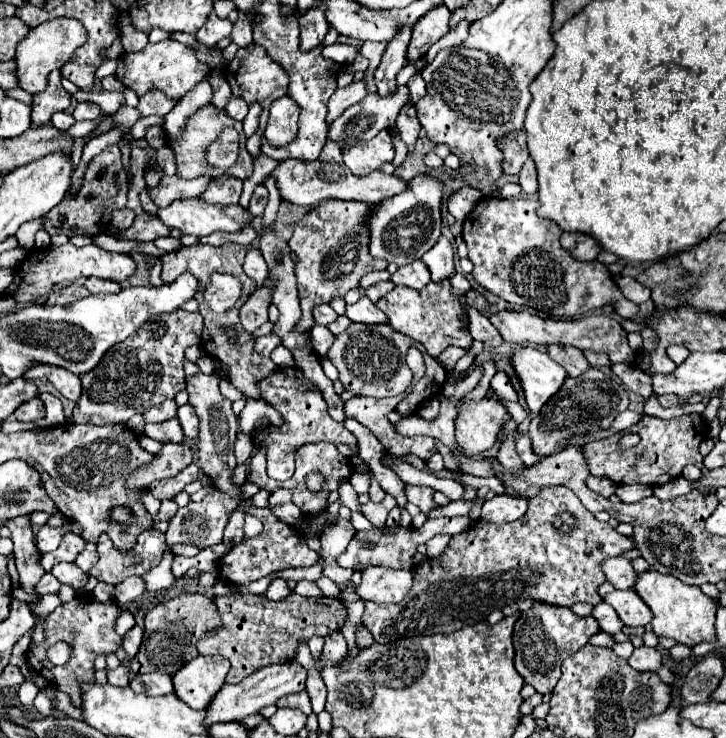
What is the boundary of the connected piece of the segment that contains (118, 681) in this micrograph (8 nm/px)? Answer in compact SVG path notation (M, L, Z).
M120 665L118 669L108 671L108 683L116 687L126 687L130 683L130 669L126 665Z

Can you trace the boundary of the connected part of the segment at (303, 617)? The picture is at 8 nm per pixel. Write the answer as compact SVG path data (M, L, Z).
M232 593L214 597L214 603L222 615L222 629L206 633L198 643L198 651L230 659L232 667L226 675L226 683L240 683L246 675L264 665L292 661L302 641L314 635L326 637L342 631L348 621L348 609L340 599L332 597L302 597L290 593L282 601L270 601L264 595Z

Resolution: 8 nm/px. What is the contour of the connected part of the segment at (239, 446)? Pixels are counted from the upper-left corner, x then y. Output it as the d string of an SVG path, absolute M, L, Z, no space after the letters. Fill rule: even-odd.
M238 433L238 439L234 443L234 453L236 453L236 459L238 459L238 465L240 463L246 463L250 459L254 451L254 443L252 443L252 437L246 435L246 433Z

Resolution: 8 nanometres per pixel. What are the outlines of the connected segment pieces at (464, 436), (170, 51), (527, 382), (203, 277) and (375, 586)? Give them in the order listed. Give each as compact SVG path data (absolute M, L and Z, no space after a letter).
M496 399L466 403L456 417L456 439L464 453L476 457L500 443L500 429L510 413Z
M160 41L160 43L148 43L142 51L138 53L126 53L126 59L122 59L122 63L126 61L126 67L120 65L118 67L118 79L122 79L126 75L126 87L134 89L138 95L144 95L148 91L152 91L152 87L160 87L160 91L164 91L164 95L168 95L168 99L182 99L188 91L192 91L200 81L210 79L210 67L206 63L200 63L196 57L196 49L182 45L178 41Z
M518 349L512 355L512 365L518 379L522 381L524 397L532 413L540 413L544 403L552 395L556 395L556 391L560 391L560 387L564 385L564 379L568 379L564 367L556 365L556 361L548 357L548 353L538 349Z
M202 243L192 245L192 247L180 247L174 253L162 255L162 281L172 283L178 275L182 275L186 271L186 273L196 275L200 285L204 287L206 283L210 283L212 273L230 273L240 279L242 289L246 291L246 299L248 299L252 295L252 291L256 289L256 283L242 271L242 263L244 263L244 257L248 251L250 251L250 245L238 245L238 243L226 243L222 247L212 247L212 245L202 245Z
M368 567L362 571L362 583L356 593L362 601L400 603L414 583L414 569Z

